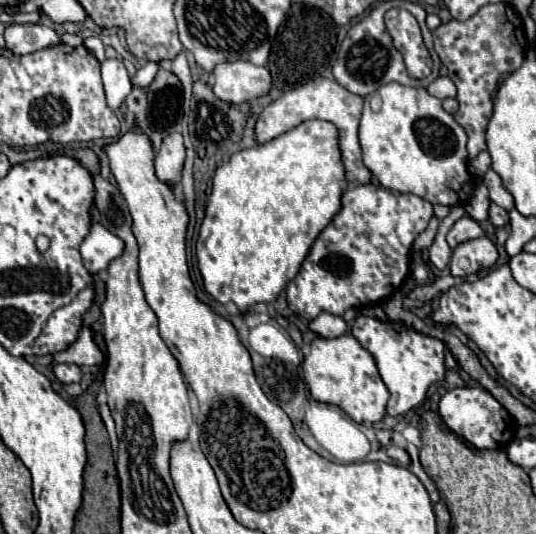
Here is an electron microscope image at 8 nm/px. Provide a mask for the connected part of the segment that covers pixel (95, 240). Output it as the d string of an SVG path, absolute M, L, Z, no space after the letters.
M93 224L91 232L81 244L81 256L85 262L85 268L91 274L97 274L101 270L107 270L109 262L115 260L123 252L123 240L105 230L101 224Z

